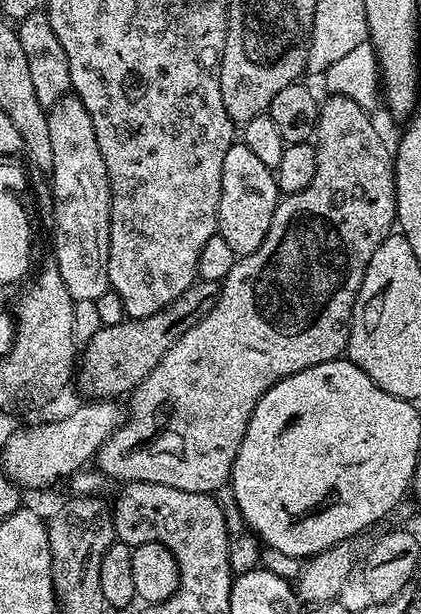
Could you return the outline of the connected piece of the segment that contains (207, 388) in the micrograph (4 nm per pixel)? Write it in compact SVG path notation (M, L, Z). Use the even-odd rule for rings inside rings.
M331 94L330 99L321 100L322 108L318 118L318 129L316 132L316 173L312 181L304 189L296 193L279 198L278 208L272 217L272 225L268 225L268 237L256 249L256 253L243 255L235 258L232 269L228 277L222 280L218 293L216 305L207 315L144 377L144 381L135 387L129 396L130 411L125 412L124 421L110 434L108 441L104 441L98 449L96 456L97 470L101 471L107 480L119 479L119 484L127 483L159 483L160 485L172 485L172 489L184 489L184 493L204 493L209 495L217 493L222 487L230 482L230 474L236 461L236 453L240 453L240 441L244 441L244 433L248 429L248 421L264 393L272 389L284 377L292 377L292 373L300 373L304 369L312 369L312 365L327 363L339 358L346 350L346 342L350 336L350 322L352 321L352 309L358 296L360 285L364 281L364 273L368 269L368 261L372 261L372 253L380 249L380 245L395 230L398 217L398 206L396 205L396 181L394 180L394 155L386 148L386 143L382 140L382 135L378 132L376 124L370 120L371 112L367 108L356 105L343 95Z

